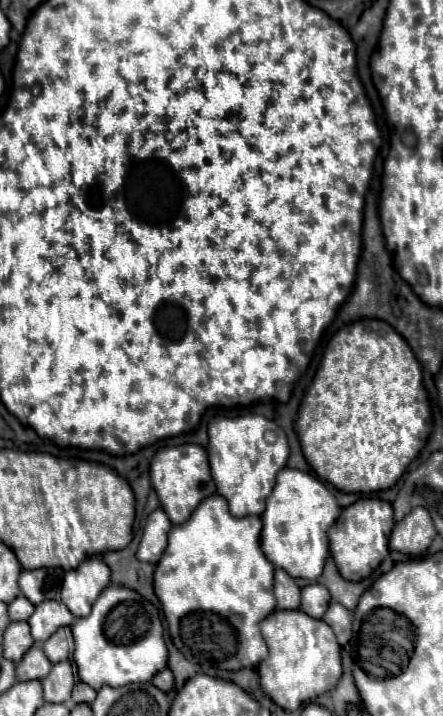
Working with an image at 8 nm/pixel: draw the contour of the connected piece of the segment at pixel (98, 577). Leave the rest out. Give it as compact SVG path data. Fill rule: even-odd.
M100 558L84 560L76 570L66 572L62 584L62 602L76 616L88 616L98 594L110 584L110 568Z

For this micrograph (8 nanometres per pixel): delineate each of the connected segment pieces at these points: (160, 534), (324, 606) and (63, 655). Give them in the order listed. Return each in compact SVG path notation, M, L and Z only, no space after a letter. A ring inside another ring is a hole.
M156 508L146 520L142 542L140 542L138 554L136 554L138 560L156 564L166 548L166 540L168 540L170 530L172 530L172 522L168 520L166 512L162 508Z
M310 584L306 588L302 588L302 606L300 610L306 612L308 616L322 620L324 612L328 610L330 604L330 592L322 586L322 584Z
M60 628L56 630L44 644L42 644L44 654L48 656L48 660L52 664L60 662L60 660L68 660L70 658L70 638L68 638L68 628Z

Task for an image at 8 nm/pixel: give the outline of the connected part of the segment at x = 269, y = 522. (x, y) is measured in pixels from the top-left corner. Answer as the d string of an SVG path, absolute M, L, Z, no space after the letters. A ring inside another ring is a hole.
M282 468L262 514L260 548L276 568L286 570L294 578L316 580L328 556L328 528L338 516L340 506L320 478L296 468Z

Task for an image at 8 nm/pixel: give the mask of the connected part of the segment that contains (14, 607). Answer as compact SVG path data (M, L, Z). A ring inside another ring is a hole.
M18 596L12 604L8 604L8 614L10 614L10 620L16 622L16 620L28 620L28 616L32 616L32 604L24 598L24 596Z

